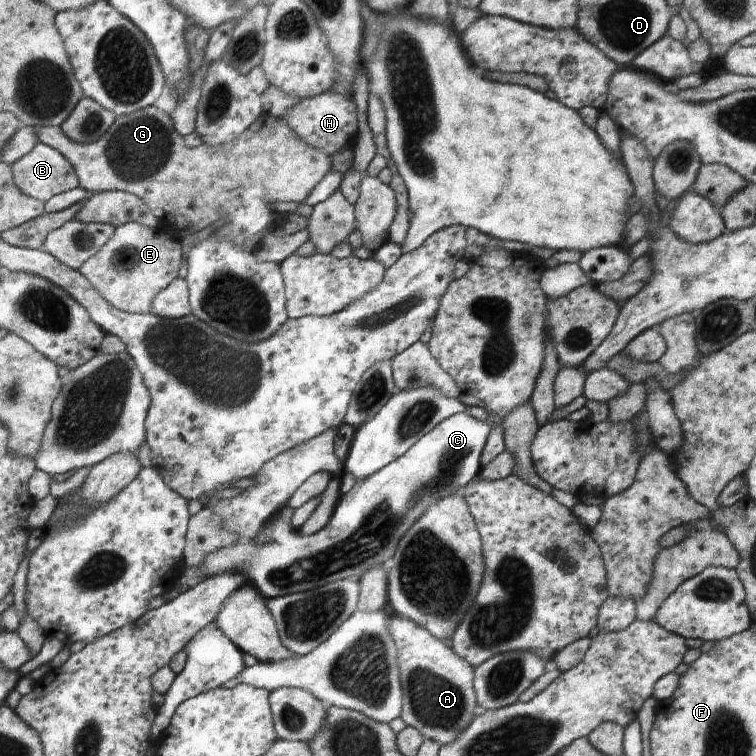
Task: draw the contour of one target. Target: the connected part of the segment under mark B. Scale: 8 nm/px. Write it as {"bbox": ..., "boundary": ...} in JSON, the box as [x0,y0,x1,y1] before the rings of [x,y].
{"bbox":[12,142,80,202],"boundary":[[[38,142],[26,156],[12,165],[16,186],[40,202],[80,186],[75,167],[55,147]]]}

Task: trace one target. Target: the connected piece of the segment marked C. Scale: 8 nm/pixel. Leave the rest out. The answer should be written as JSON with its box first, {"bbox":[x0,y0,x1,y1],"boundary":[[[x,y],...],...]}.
{"bbox":[177,411,491,599],"boundary":[[[466,411],[453,414],[446,421],[436,425],[428,434],[424,434],[402,457],[396,458],[390,465],[384,466],[371,477],[356,480],[352,489],[339,500],[331,521],[318,533],[310,536],[300,533],[292,528],[289,513],[281,511],[262,528],[256,540],[239,540],[236,546],[216,550],[207,557],[204,566],[185,567],[177,582],[180,586],[189,589],[212,574],[240,570],[248,576],[249,582],[260,589],[260,594],[264,594],[269,599],[315,589],[342,579],[359,582],[367,570],[376,568],[380,564],[390,564],[399,542],[406,536],[411,526],[431,509],[431,506],[440,502],[442,498],[454,496],[458,488],[466,486],[479,476],[483,449],[486,448],[487,437],[490,436],[491,430],[491,425],[486,424],[486,418],[476,420]]]}

